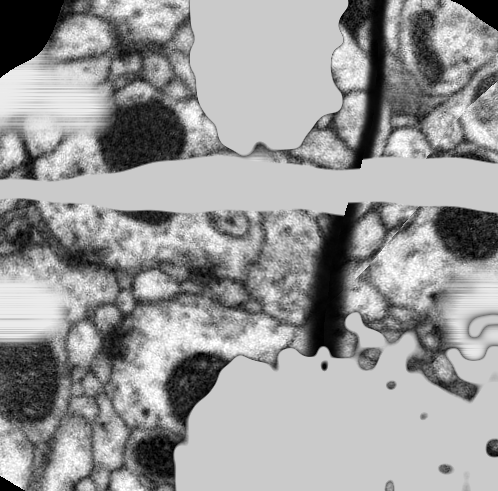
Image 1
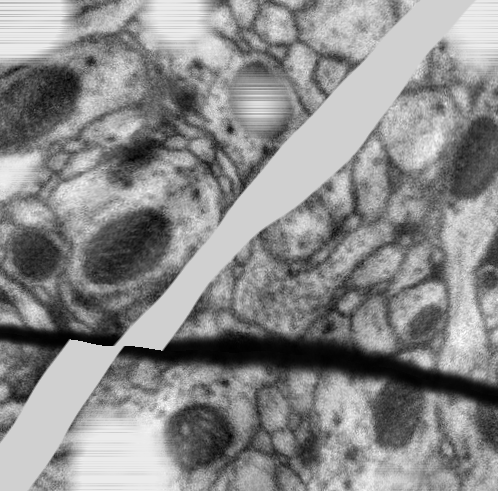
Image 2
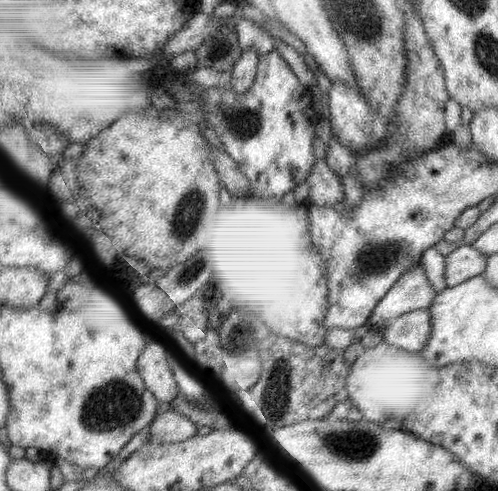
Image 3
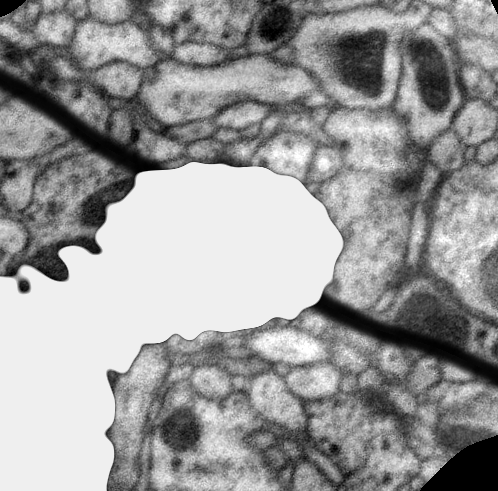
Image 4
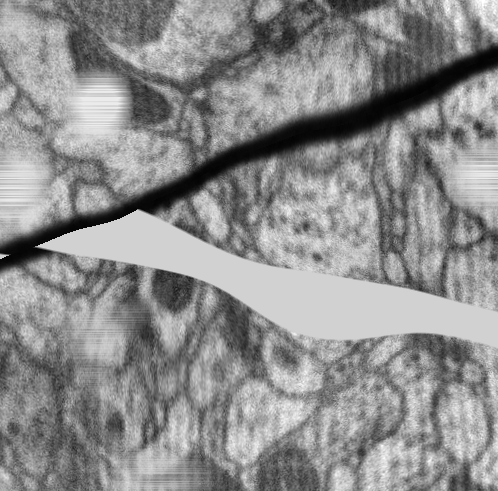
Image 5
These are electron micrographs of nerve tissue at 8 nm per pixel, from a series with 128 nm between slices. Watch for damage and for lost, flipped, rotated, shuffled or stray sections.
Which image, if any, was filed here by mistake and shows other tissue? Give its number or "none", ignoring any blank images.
none

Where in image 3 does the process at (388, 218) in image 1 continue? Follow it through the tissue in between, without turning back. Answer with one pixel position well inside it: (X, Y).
(167, 427)

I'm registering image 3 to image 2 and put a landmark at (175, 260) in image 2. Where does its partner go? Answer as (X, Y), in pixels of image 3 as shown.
(224, 162)

